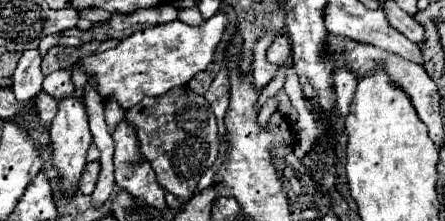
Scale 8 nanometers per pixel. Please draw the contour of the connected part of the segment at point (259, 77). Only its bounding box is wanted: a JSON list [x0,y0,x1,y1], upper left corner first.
[252,31,278,89]

